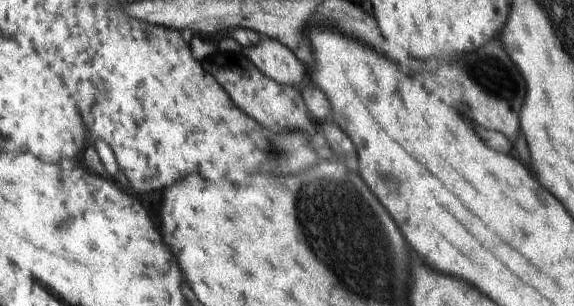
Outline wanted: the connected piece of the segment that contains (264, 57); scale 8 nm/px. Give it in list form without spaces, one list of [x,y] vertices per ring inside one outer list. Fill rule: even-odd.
[[[261,36],[260,43],[239,50],[250,58],[254,67],[258,67],[268,79],[280,85],[294,86],[302,83],[304,67],[296,55],[282,42]]]

